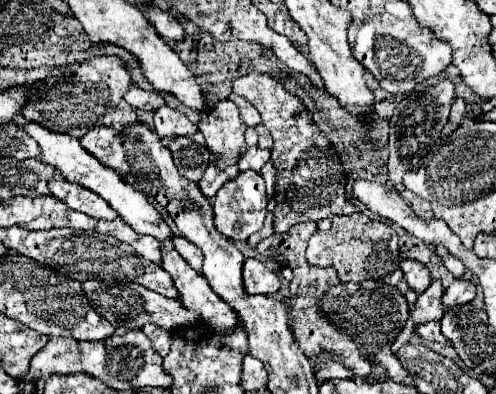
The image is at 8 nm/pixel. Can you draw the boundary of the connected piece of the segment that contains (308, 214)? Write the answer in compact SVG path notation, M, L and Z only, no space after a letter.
M249 72L237 78L233 82L233 92L243 96L259 110L263 126L271 132L273 138L271 162L277 170L273 230L277 234L289 232L299 222L319 222L335 214L351 216L357 212L357 206L347 200L347 178L339 156L323 132L313 124L311 114L303 108L303 102L297 96L289 94L271 76L257 72Z

